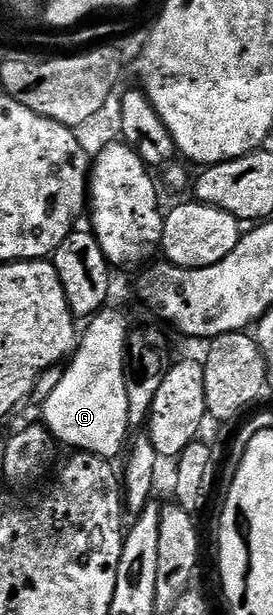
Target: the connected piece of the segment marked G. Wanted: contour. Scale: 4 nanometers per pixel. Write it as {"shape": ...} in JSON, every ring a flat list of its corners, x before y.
{"shape":[[102,309,88,320,89,328,86,331,84,328,77,350,73,352,67,366,61,372,59,385,43,405,43,411,45,411,43,426,56,442,58,439,59,442,73,447,69,449,90,451,93,455,113,461,121,450,122,452,126,450,125,438,129,435,129,439,131,435,128,425,127,389,124,387,125,347,128,345,131,325,125,320,123,312,109,310]]}

